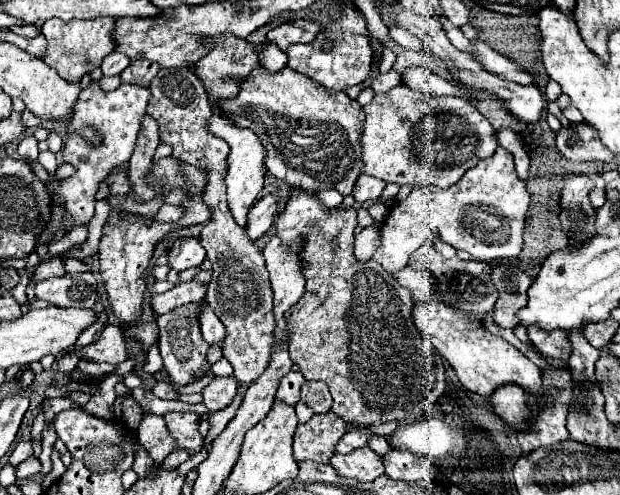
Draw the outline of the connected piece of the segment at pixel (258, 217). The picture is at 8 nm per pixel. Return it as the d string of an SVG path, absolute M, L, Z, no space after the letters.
M263 196L263 198L257 200L257 202L253 204L253 208L249 210L245 234L247 234L251 240L261 238L261 236L269 230L269 226L273 224L275 214L277 214L277 198L275 198L275 196Z

